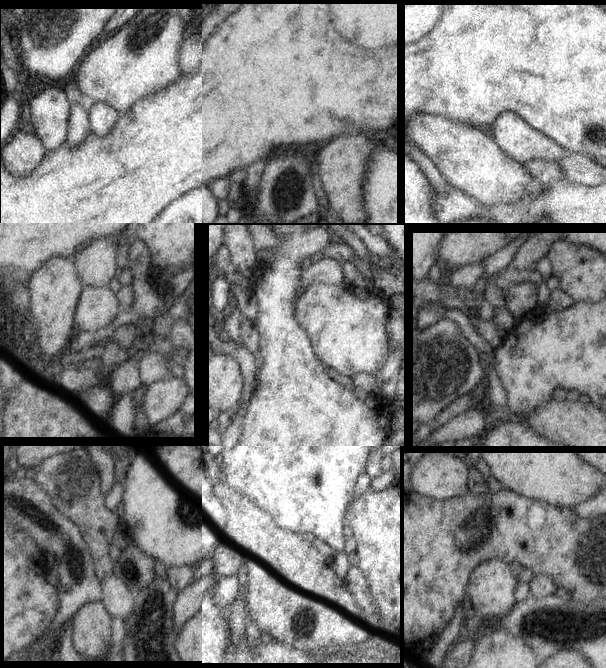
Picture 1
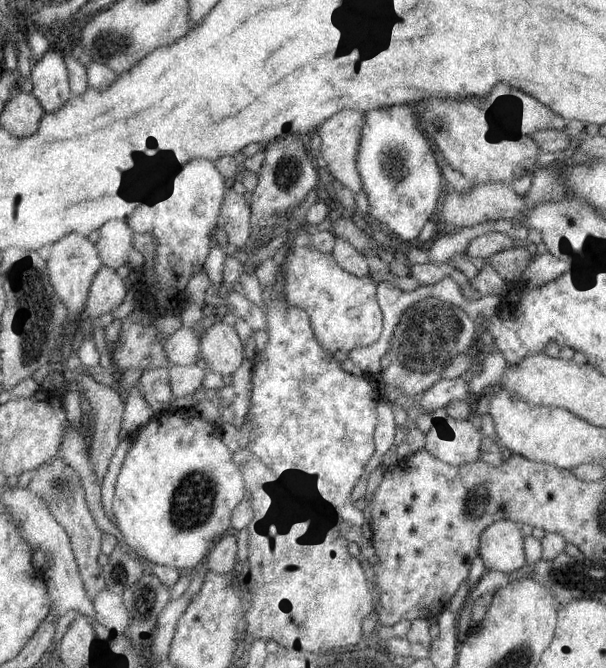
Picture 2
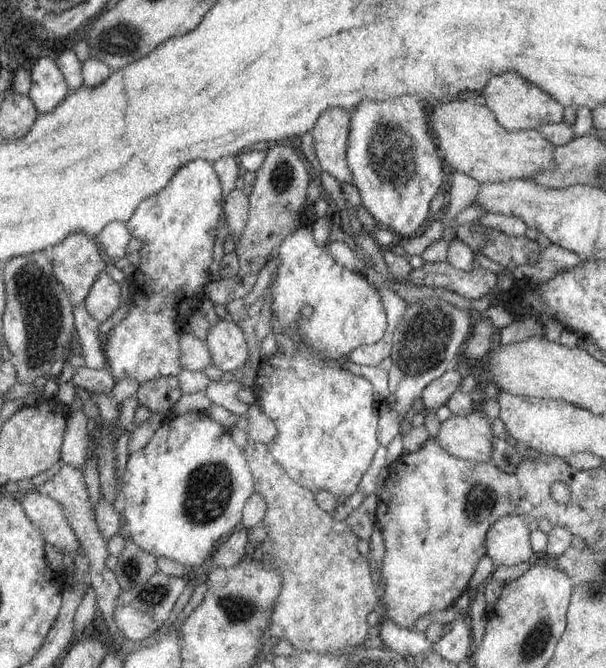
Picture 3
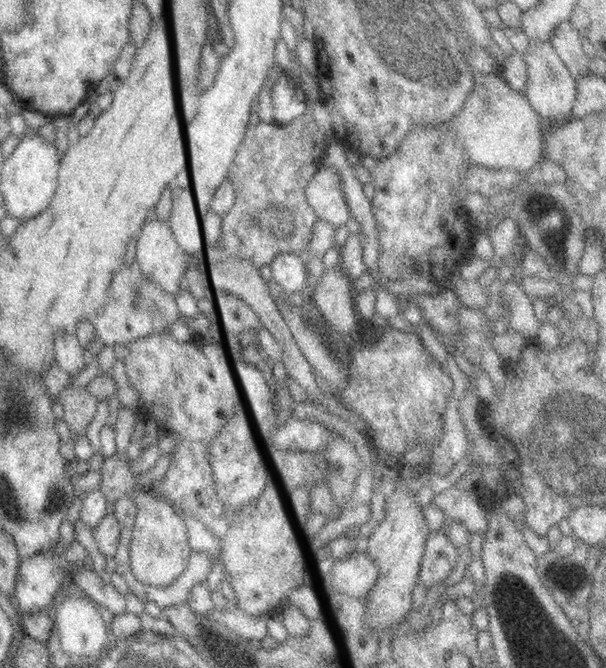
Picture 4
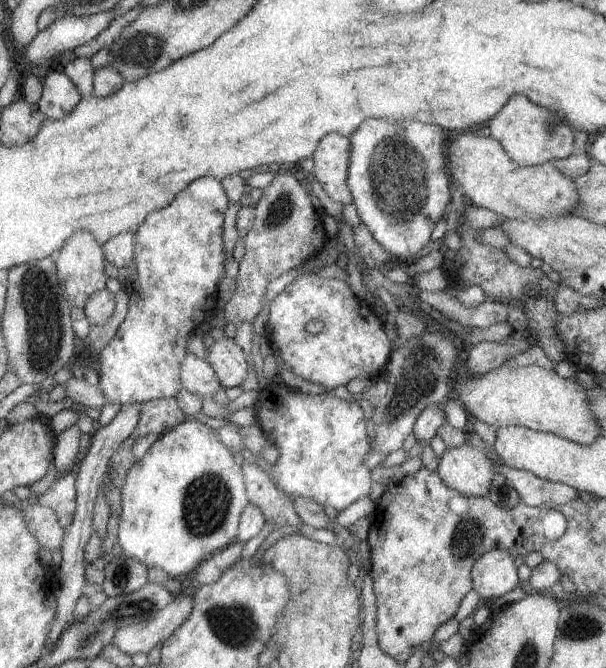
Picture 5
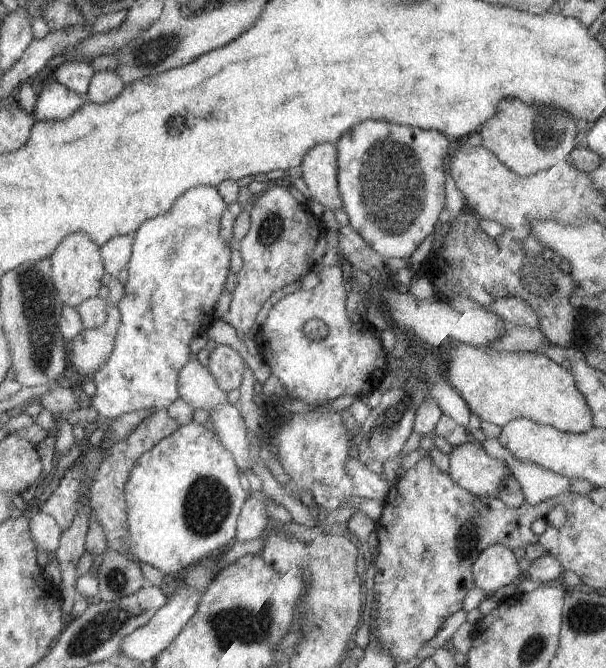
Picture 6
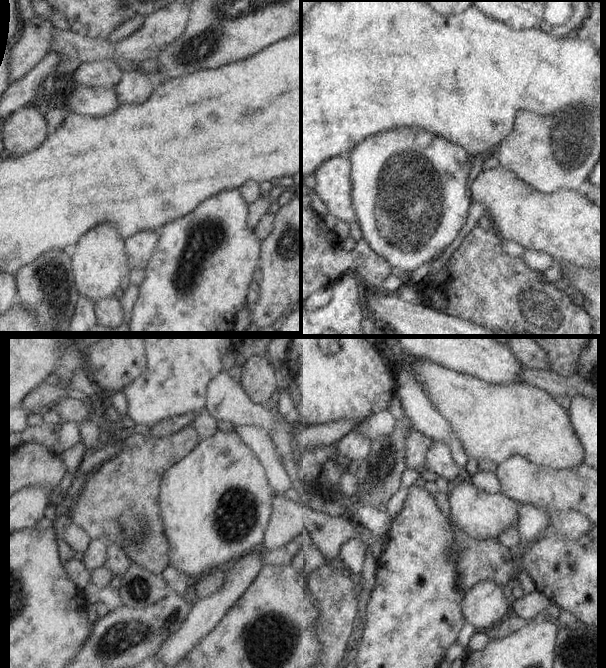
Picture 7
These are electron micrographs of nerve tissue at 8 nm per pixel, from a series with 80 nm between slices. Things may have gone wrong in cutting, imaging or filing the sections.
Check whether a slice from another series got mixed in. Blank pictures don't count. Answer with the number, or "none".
4

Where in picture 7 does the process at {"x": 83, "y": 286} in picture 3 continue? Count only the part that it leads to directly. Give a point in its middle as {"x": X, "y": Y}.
{"x": 99, "y": 263}

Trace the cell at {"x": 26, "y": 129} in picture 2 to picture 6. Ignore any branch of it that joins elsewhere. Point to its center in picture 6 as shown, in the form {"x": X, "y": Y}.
{"x": 10, "y": 127}

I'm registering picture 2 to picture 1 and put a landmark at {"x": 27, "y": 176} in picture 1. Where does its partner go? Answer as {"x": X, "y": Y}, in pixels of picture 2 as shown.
{"x": 30, "y": 142}

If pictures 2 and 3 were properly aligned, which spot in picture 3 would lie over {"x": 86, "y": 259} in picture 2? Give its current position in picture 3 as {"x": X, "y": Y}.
{"x": 87, "y": 262}

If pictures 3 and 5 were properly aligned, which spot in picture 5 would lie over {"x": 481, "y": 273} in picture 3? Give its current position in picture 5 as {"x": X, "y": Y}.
{"x": 482, "y": 302}

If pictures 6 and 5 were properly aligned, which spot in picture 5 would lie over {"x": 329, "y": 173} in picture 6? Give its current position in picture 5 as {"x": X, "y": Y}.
{"x": 334, "y": 166}

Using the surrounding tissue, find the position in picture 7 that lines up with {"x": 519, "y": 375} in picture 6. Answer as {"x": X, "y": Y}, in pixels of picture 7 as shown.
{"x": 519, "y": 411}

